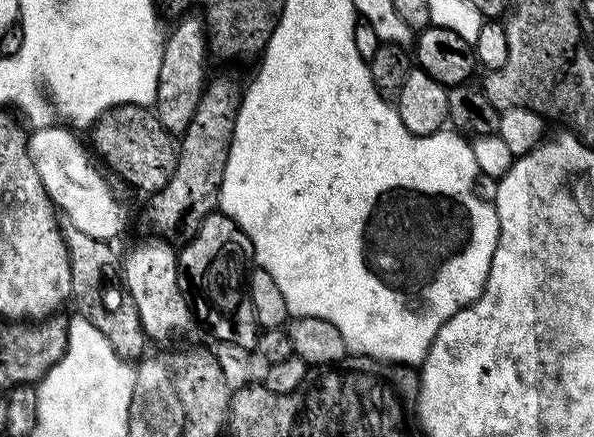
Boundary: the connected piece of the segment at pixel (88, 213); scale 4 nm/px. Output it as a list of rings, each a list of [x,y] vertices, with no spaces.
[[[55,125],[33,130],[28,140],[28,154],[53,205],[68,217],[74,229],[105,243],[123,231],[126,219],[113,189],[90,161],[85,144],[83,147],[74,134]]]

